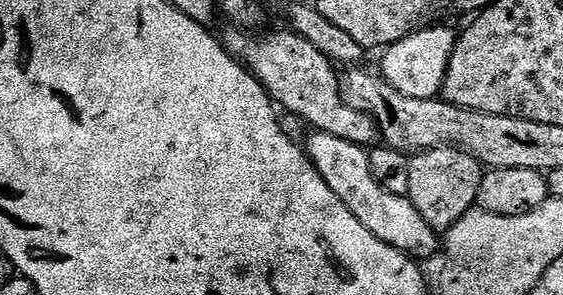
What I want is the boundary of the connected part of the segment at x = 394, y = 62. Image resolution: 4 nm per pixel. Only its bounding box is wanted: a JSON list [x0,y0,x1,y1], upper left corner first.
[381,24,457,99]

